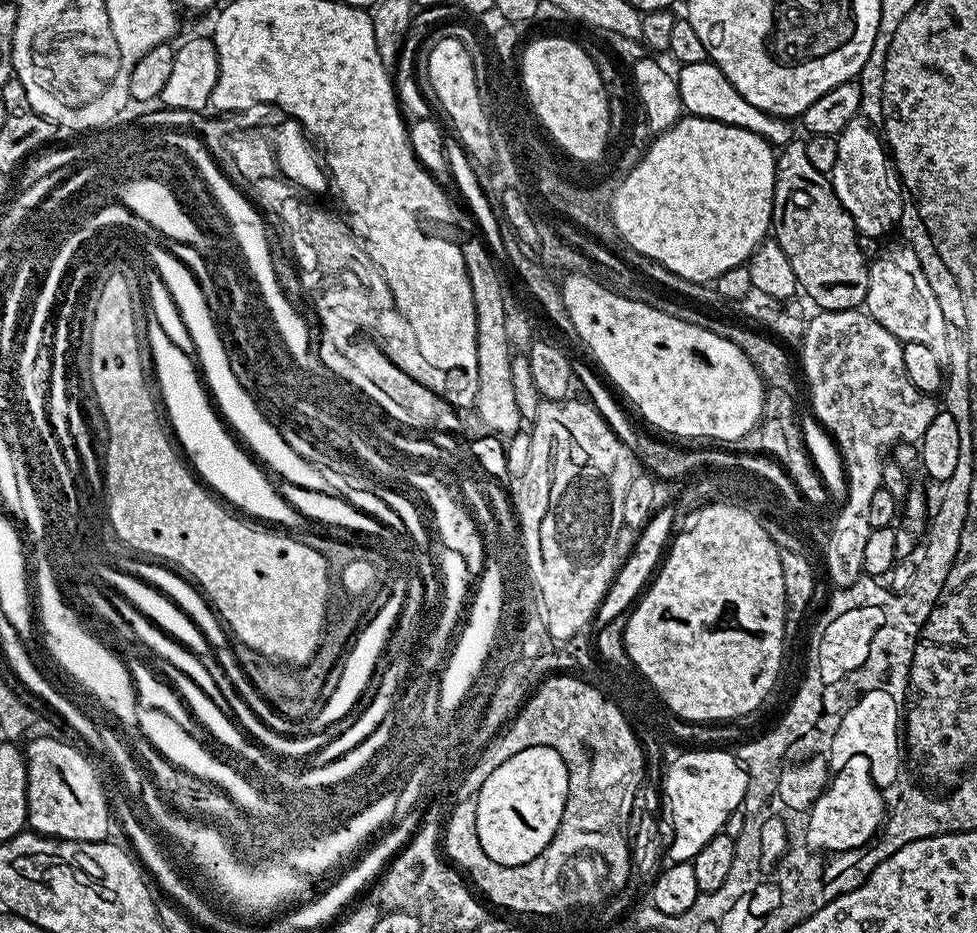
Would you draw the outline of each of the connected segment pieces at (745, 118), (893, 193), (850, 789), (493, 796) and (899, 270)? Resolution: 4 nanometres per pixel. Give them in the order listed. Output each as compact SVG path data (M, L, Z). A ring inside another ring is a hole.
M703 60L702 62L685 64L679 71L675 73L676 85L684 112L687 115L738 126L742 130L750 130L773 146L789 144L794 138L794 132L788 125L791 123L785 117L771 116L766 114L766 110L758 110L758 106L746 102L746 98L742 98L742 94L738 94L738 90L734 90L730 78L726 78L726 74L722 74L722 70L717 64Z
M857 118L851 120L837 136L838 151L834 170L830 173L832 188L839 204L851 215L857 231L867 239L879 239L902 216L902 198L890 182L892 170L887 149L879 131L868 120Z
M851 760L847 771L843 771L841 782L834 782L832 790L817 804L815 816L816 819L812 820L812 831L816 836L813 836L812 843L815 843L817 837L824 837L848 854L856 850L859 842L868 843L873 834L881 831L886 820L886 805L880 787L871 780L865 763L861 760Z
M534 746L502 762L498 770L488 773L486 782L475 793L478 842L494 862L502 866L522 866L554 838L564 809L569 807L566 762L558 750Z
M899 242L893 248L877 251L874 259L868 264L868 294L864 303L865 311L875 321L886 327L901 343L924 345L934 355L942 370L949 364L949 339L946 336L944 315L939 308L934 290L930 290L930 282L926 282L926 274L922 274L922 266L918 262L918 254Z

